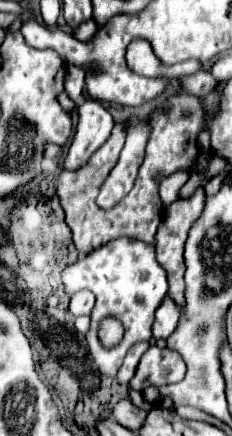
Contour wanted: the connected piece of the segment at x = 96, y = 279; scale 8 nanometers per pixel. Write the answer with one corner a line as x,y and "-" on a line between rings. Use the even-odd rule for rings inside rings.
117,238
117,242
109,242
109,246
101,246
101,250
93,250
93,254
89,254
87,258
69,264
63,270
63,284
67,294
75,294
81,288
91,290
95,294
97,302
91,312
91,328
85,338
89,344
89,354
97,364
99,372
105,376
115,376
123,364
127,350
133,344
151,338
155,310
167,294
165,270
161,270
159,262
153,258
153,244
137,242
133,238
-
109,314
117,316
125,326
125,338
113,350
105,350
97,340
99,320

